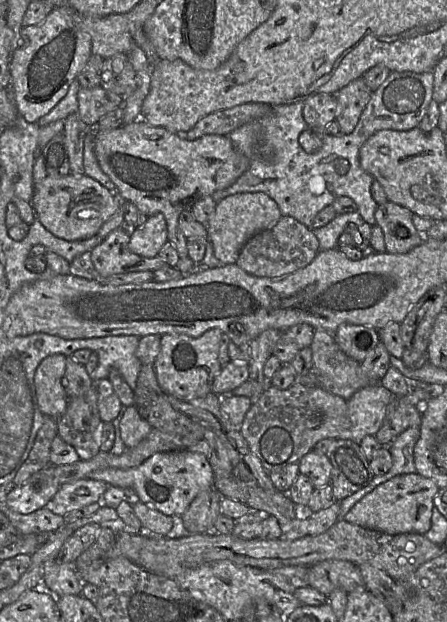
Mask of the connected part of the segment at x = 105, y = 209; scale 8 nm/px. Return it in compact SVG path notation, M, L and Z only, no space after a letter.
M68 174L63 177L47 175L34 184L31 200L36 217L55 236L73 241L89 239L96 234L119 207L118 198L97 180L87 176Z

